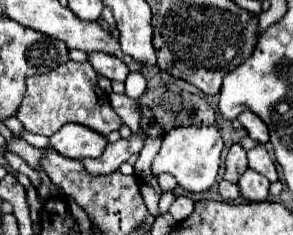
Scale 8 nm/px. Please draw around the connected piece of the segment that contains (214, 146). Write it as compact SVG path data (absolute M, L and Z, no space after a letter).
M179 126L179 128L173 128L163 136L161 150L151 164L151 174L159 176L163 172L169 172L171 176L175 176L177 184L189 192L209 190L217 178L217 172L219 172L221 148L223 148L223 140L221 140L221 134L215 126Z

